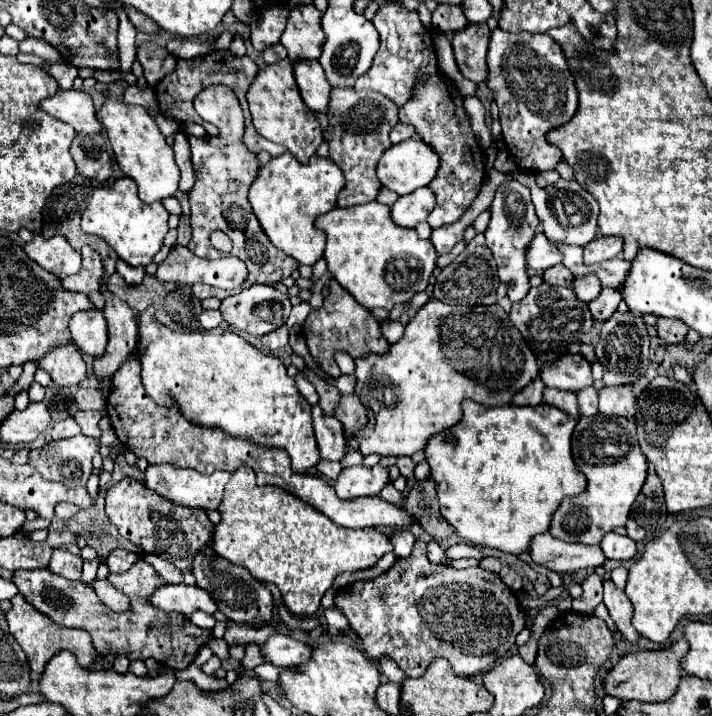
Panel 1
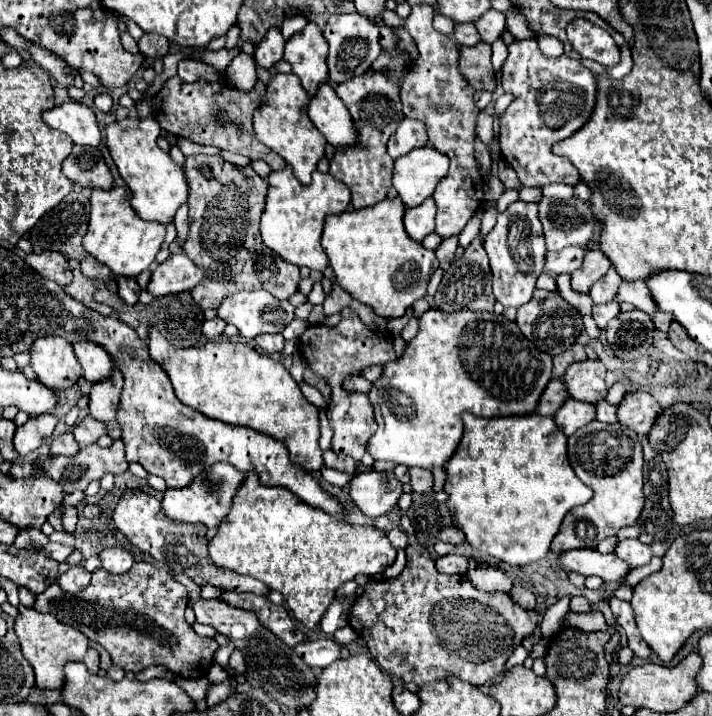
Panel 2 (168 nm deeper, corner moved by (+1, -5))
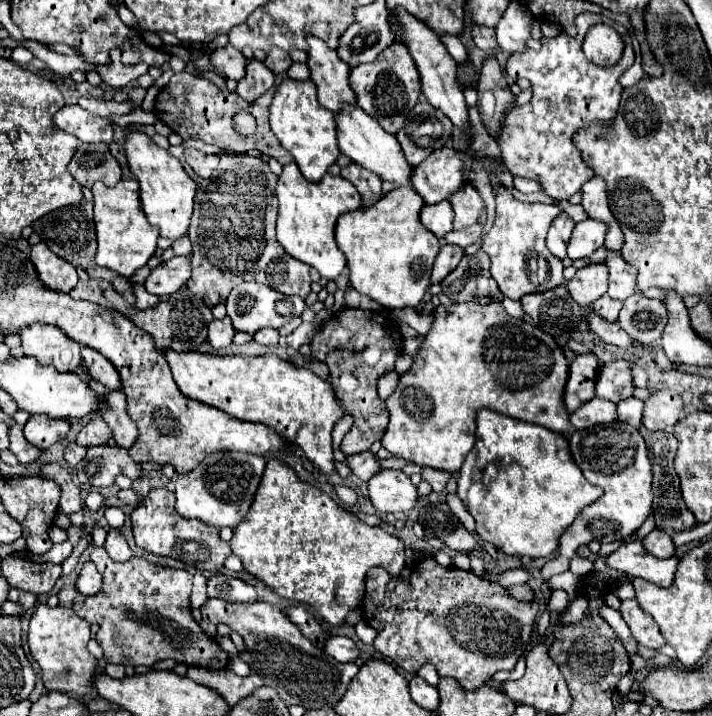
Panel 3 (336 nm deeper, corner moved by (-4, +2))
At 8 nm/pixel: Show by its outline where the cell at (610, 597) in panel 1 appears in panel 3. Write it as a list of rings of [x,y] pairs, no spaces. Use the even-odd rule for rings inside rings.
[[[629,599],[629,601],[621,601],[621,615],[625,619],[625,623],[631,629],[631,635],[637,639],[637,643],[649,647],[649,649],[659,649],[665,645],[665,639],[661,637],[657,623],[641,611],[641,607],[637,605],[637,599]]]

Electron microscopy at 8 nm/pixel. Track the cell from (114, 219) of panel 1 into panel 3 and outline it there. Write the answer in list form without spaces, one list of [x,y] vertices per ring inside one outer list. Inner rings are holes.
[[[121,179],[115,187],[107,187],[97,181],[91,187],[95,203],[95,231],[97,231],[97,253],[95,261],[123,277],[131,277],[137,269],[147,265],[147,261],[157,251],[159,231],[147,221],[139,203],[139,185],[135,179]]]

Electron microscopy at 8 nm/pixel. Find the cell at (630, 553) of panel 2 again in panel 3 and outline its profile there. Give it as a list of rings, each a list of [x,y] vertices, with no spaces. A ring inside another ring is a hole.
[[[653,529],[649,535],[645,535],[641,539],[641,543],[643,543],[647,553],[651,553],[651,555],[655,555],[659,559],[667,559],[667,557],[671,557],[675,553],[671,537],[661,529]]]

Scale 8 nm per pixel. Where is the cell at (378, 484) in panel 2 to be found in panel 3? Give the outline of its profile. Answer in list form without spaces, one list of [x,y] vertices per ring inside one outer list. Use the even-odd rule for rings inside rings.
[[[381,469],[369,481],[369,499],[377,511],[399,513],[413,509],[417,501],[417,489],[411,479],[397,469]]]

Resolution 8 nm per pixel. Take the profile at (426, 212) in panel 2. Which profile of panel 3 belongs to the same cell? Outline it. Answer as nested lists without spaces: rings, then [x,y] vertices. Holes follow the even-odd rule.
[[[439,201],[433,205],[425,205],[419,213],[419,221],[439,239],[443,239],[453,227],[453,209],[449,205],[449,201]]]

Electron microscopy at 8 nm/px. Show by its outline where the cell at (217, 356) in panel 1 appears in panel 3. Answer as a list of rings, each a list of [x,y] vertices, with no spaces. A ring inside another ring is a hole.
[[[165,349],[165,357],[169,361],[173,379],[181,393],[185,393],[189,399],[201,401],[205,405],[217,407],[225,411],[227,415],[241,419],[241,421],[253,421],[273,427],[281,437],[289,439],[293,445],[297,445],[309,461],[319,467],[323,473],[333,473],[333,449],[331,449],[331,431],[335,421],[343,415],[343,409],[333,393],[333,387],[327,381],[321,381],[313,371],[305,367],[297,367],[291,361],[285,361],[277,355],[205,355],[197,351],[173,351]]]

